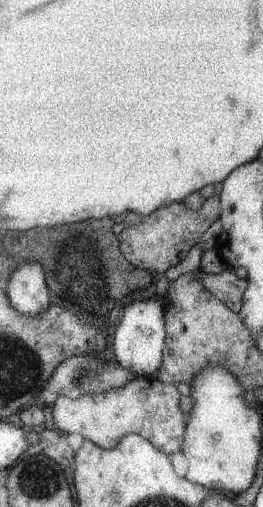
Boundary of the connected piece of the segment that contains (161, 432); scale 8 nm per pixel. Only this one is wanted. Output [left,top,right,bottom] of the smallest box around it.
[49,376,187,455]

